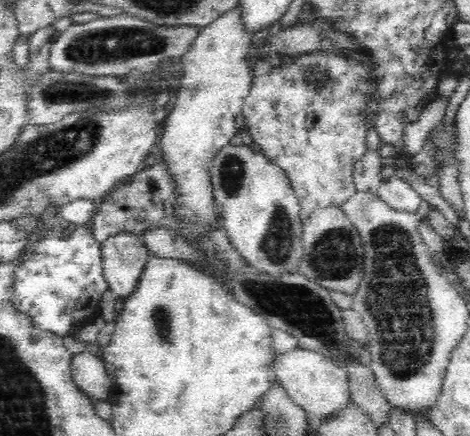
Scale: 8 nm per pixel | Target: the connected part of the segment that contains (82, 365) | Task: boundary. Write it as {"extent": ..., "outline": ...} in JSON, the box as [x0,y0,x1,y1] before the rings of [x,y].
{"extent":[71,351,112,401],"outline":[[[94,351],[76,353],[71,361],[71,374],[78,389],[91,400],[108,401],[111,395],[112,379],[106,374],[102,357]]]}

